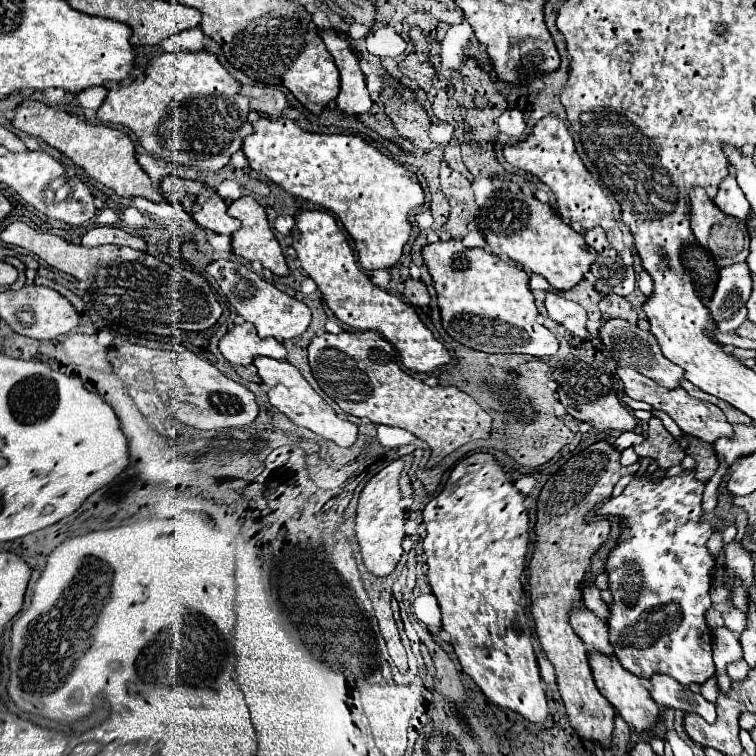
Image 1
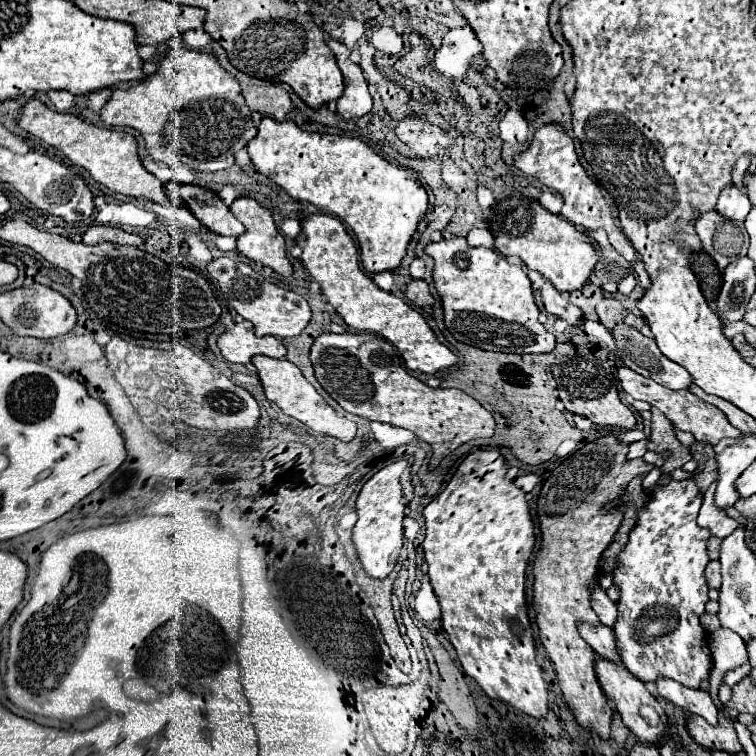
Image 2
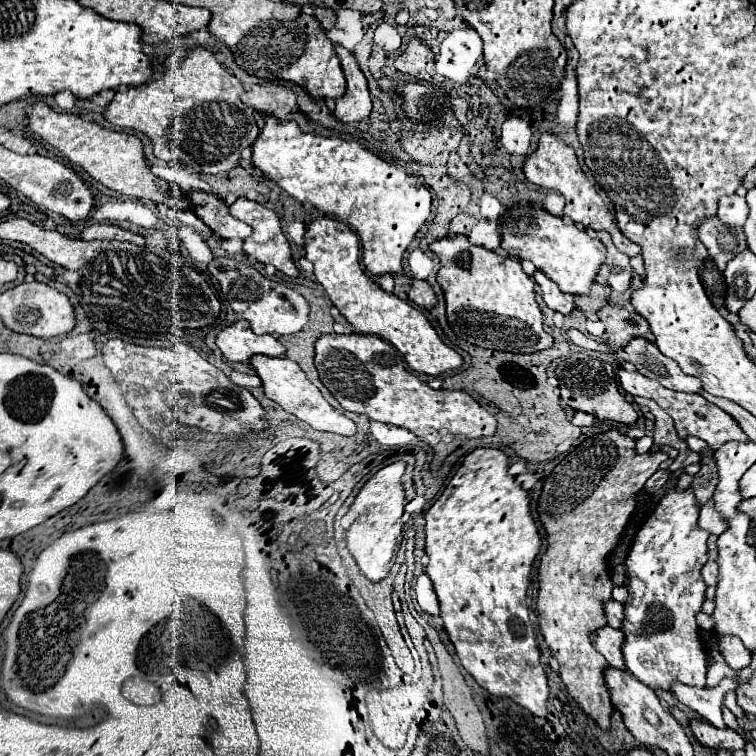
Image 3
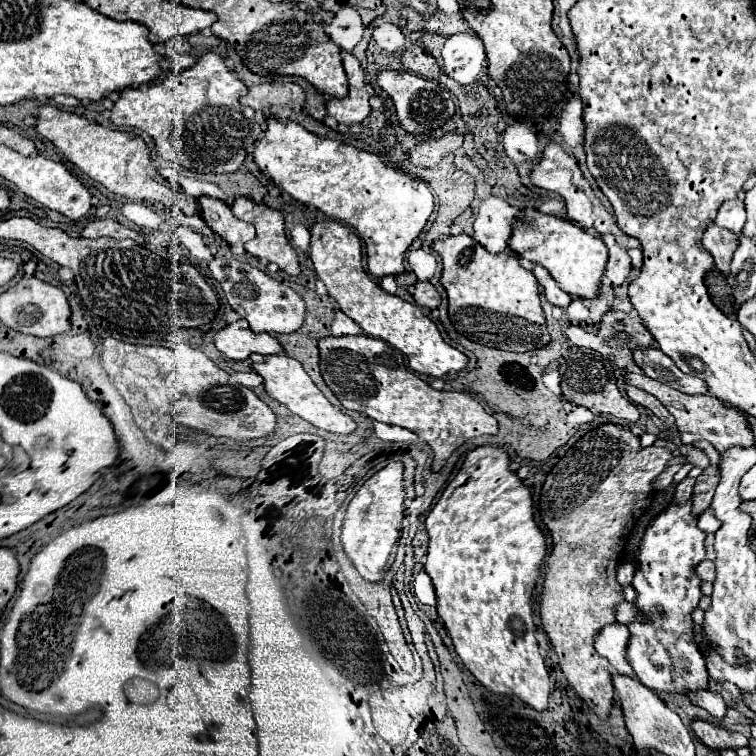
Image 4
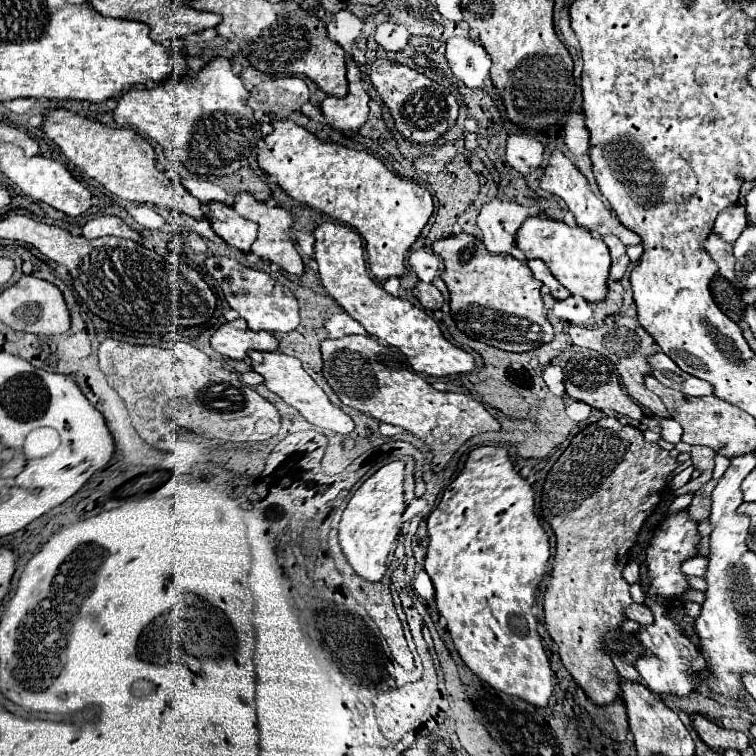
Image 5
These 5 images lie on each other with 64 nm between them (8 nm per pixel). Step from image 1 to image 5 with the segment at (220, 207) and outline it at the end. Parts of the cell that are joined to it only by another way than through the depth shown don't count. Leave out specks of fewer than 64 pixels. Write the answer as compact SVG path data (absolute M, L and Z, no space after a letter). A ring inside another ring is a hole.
M212 202L208 206L208 220L212 224L212 230L224 242L238 248L244 254L250 252L250 246L256 240L256 230L258 230L256 222L242 218L238 212L234 212L232 206L220 202Z

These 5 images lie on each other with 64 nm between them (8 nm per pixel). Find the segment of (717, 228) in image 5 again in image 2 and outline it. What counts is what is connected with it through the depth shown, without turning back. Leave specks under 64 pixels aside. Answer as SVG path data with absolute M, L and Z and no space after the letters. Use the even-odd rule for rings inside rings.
M732 184L732 188L724 188L724 192L718 198L718 214L732 220L732 222L742 222L748 212L750 212L750 200L748 196L740 194L738 188Z

